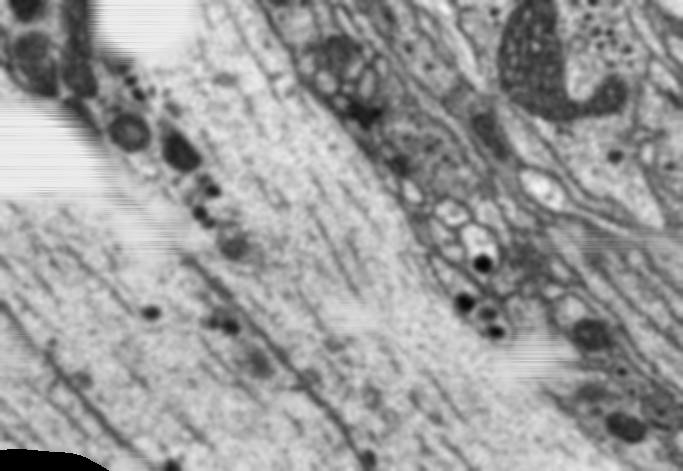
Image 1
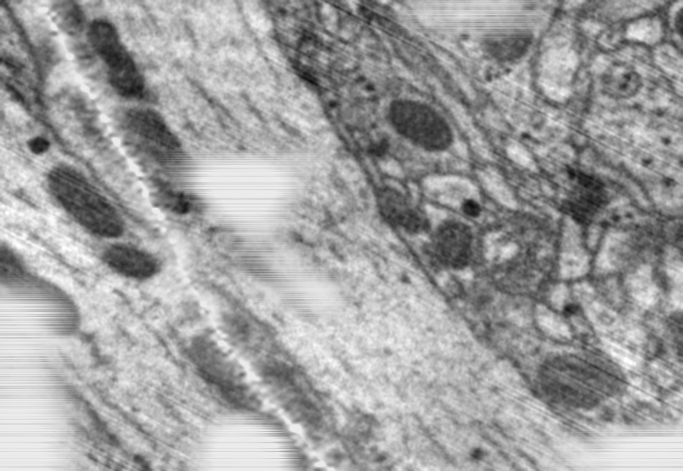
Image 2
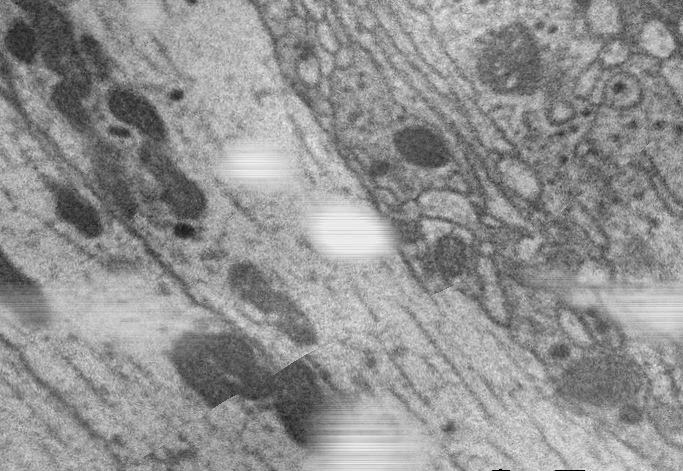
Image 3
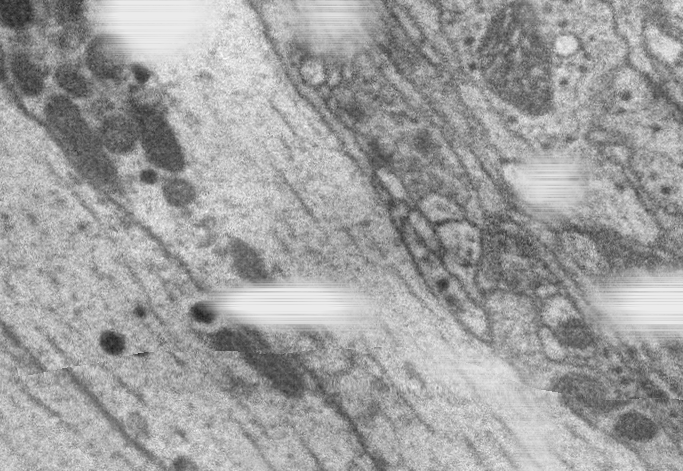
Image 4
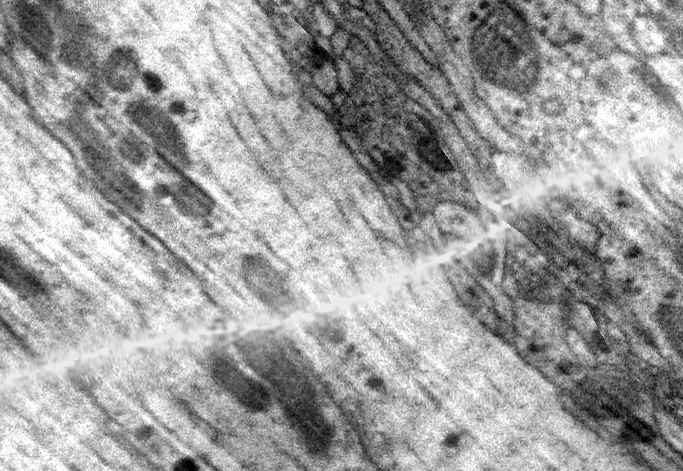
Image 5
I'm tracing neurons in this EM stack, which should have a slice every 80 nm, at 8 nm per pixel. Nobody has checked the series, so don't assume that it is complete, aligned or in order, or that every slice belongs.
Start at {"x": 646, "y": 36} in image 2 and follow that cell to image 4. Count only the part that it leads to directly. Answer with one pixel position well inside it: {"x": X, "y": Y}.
{"x": 669, "y": 50}

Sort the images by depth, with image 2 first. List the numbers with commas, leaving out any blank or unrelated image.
2, 3, 5, 4, 1

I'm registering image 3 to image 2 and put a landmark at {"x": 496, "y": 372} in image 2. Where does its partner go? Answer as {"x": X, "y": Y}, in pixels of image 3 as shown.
{"x": 517, "y": 371}

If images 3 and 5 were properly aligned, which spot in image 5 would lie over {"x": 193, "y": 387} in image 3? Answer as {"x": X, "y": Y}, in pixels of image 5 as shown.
{"x": 219, "y": 382}

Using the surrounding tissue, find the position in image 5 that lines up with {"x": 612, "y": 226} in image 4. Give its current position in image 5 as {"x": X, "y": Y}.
{"x": 623, "y": 215}

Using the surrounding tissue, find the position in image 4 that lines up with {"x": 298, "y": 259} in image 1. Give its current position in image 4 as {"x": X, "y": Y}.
{"x": 285, "y": 258}

